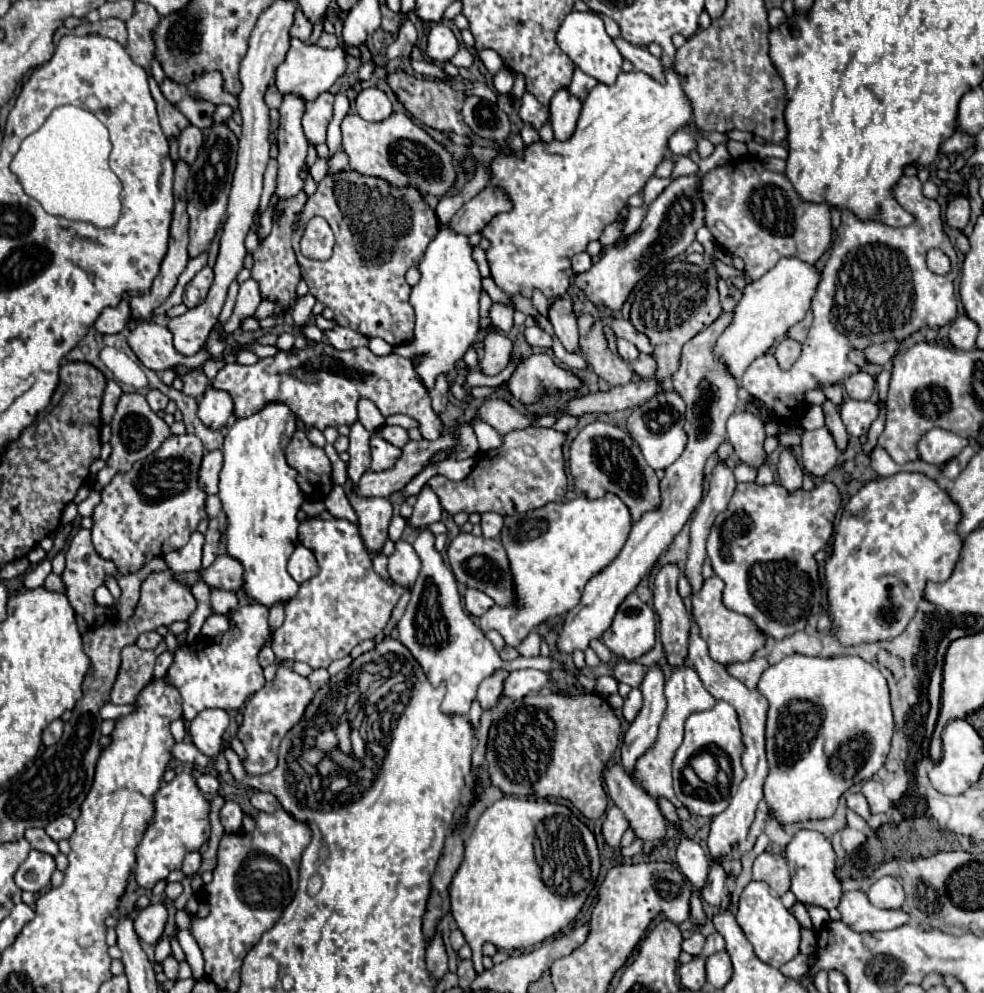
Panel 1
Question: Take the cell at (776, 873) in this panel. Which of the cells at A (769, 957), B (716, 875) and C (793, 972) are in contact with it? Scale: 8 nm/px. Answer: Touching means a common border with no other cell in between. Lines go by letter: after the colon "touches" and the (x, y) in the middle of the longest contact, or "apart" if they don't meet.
A: touches (768, 885)
B: apart
C: apart

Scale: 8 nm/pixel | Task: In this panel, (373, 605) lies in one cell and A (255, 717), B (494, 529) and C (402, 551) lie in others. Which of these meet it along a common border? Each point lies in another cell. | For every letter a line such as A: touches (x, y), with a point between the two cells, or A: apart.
A: touches (285, 660)
B: apart
C: touches (397, 582)

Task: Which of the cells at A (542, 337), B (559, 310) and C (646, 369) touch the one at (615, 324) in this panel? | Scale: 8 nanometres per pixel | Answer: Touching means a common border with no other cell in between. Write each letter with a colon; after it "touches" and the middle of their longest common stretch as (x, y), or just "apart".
A: apart
B: apart
C: touches (645, 352)

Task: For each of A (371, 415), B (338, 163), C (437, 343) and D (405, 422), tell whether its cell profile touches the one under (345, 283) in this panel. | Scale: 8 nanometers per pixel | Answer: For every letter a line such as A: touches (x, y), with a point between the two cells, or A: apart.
A: apart
B: touches (338, 172)
C: touches (414, 320)
D: apart

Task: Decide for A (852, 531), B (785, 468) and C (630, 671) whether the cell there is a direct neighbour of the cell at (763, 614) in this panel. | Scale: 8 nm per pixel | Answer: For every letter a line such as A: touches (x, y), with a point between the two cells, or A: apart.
A: touches (835, 525)
B: touches (787, 489)
C: apart

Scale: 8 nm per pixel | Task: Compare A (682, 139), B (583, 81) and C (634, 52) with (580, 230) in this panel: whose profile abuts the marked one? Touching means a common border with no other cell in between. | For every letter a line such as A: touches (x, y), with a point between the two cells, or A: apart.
A: touches (673, 134)
B: touches (589, 92)
C: touches (651, 75)

